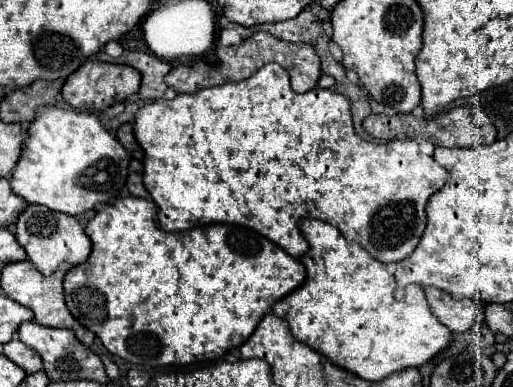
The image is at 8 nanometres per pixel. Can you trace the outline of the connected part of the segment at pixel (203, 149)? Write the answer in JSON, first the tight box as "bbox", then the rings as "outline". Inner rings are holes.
{"bbox":[135,63,449,263],"outline":[[[269,63],[265,67],[261,67],[255,75],[251,75],[245,81],[239,83],[225,83],[219,87],[211,87],[211,89],[203,89],[199,93],[187,95],[181,93],[171,101],[155,101],[155,103],[147,103],[145,107],[141,107],[135,115],[135,137],[141,143],[143,151],[145,151],[145,175],[143,175],[143,183],[147,187],[147,191],[151,193],[153,201],[159,205],[159,225],[165,231],[187,231],[191,227],[201,227],[207,223],[235,223],[235,225],[243,225],[243,227],[251,227],[253,231],[259,231],[263,237],[271,239],[273,243],[277,243],[279,247],[283,247],[283,251],[287,251],[293,257],[301,257],[309,245],[303,239],[301,231],[299,231],[299,221],[307,219],[307,217],[315,217],[321,221],[327,221],[331,225],[335,225],[345,237],[347,241],[357,241],[361,243],[377,261],[381,263],[391,263],[391,261],[401,261],[405,259],[419,243],[423,229],[425,229],[425,207],[429,203],[429,199],[447,183],[449,173],[445,167],[441,167],[433,157],[423,155],[419,151],[417,141],[413,139],[395,139],[389,143],[367,143],[363,141],[355,129],[353,129],[353,121],[351,121],[351,101],[349,97],[331,91],[331,89],[311,89],[307,93],[295,93],[289,85],[289,73],[279,65],[279,63]]]}

